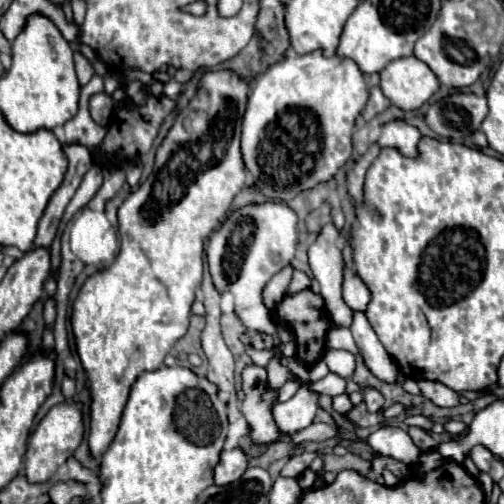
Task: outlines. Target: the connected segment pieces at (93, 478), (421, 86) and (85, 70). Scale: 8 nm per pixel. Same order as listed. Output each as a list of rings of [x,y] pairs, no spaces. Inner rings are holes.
[[[73,456],[69,457],[67,465],[70,480],[83,484],[87,482],[89,489],[90,486],[92,488],[102,488],[98,475],[95,475],[91,470],[84,468]]]
[[[410,55],[382,69],[380,87],[392,105],[412,111],[420,109],[440,89],[440,81],[424,61]]]
[[[76,53],[74,61],[76,61],[76,73],[78,73],[78,79],[80,79],[80,85],[86,85],[90,81],[90,77],[94,75],[94,69],[82,53]]]

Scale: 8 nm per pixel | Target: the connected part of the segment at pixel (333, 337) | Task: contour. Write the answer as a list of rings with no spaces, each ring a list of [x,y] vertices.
[[[330,325],[330,329],[328,329],[328,333],[326,333],[326,347],[330,347],[330,349],[348,349],[350,353],[358,353],[358,347],[354,345],[354,341],[352,341],[352,335],[350,335],[350,331],[346,331],[346,327],[338,327],[338,325]]]

